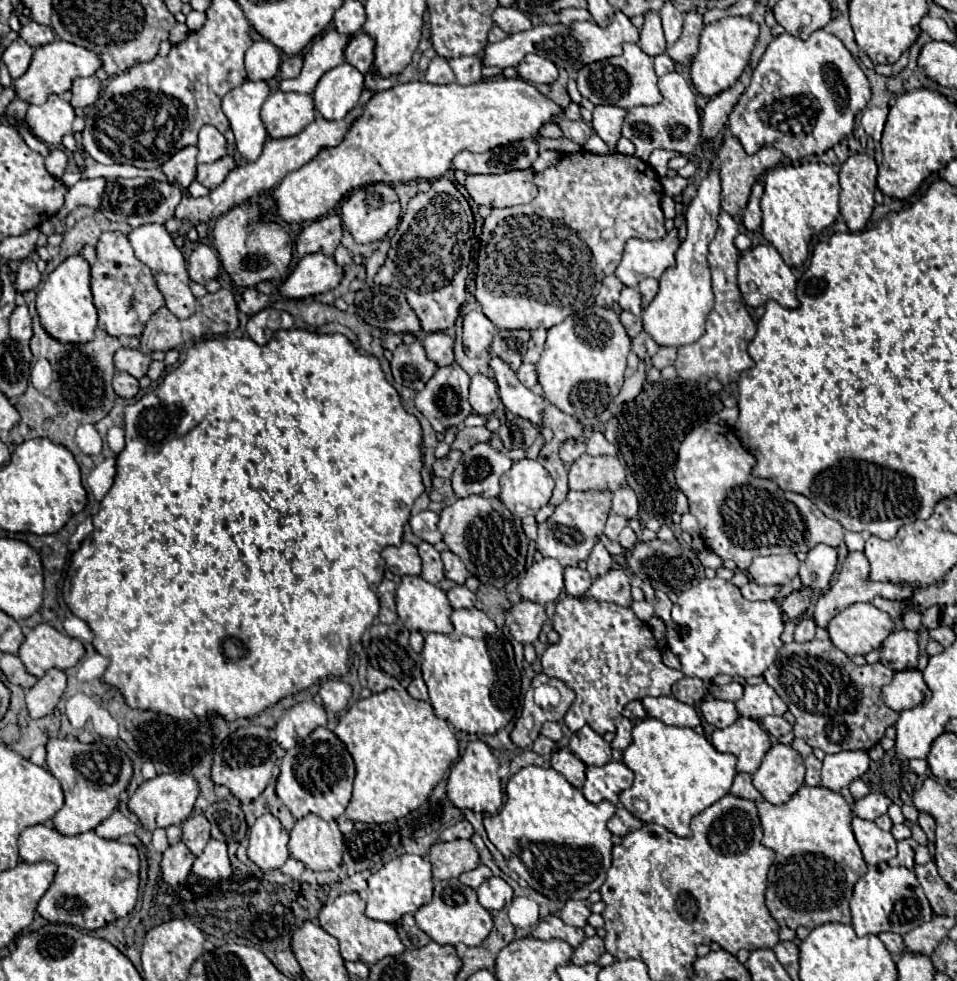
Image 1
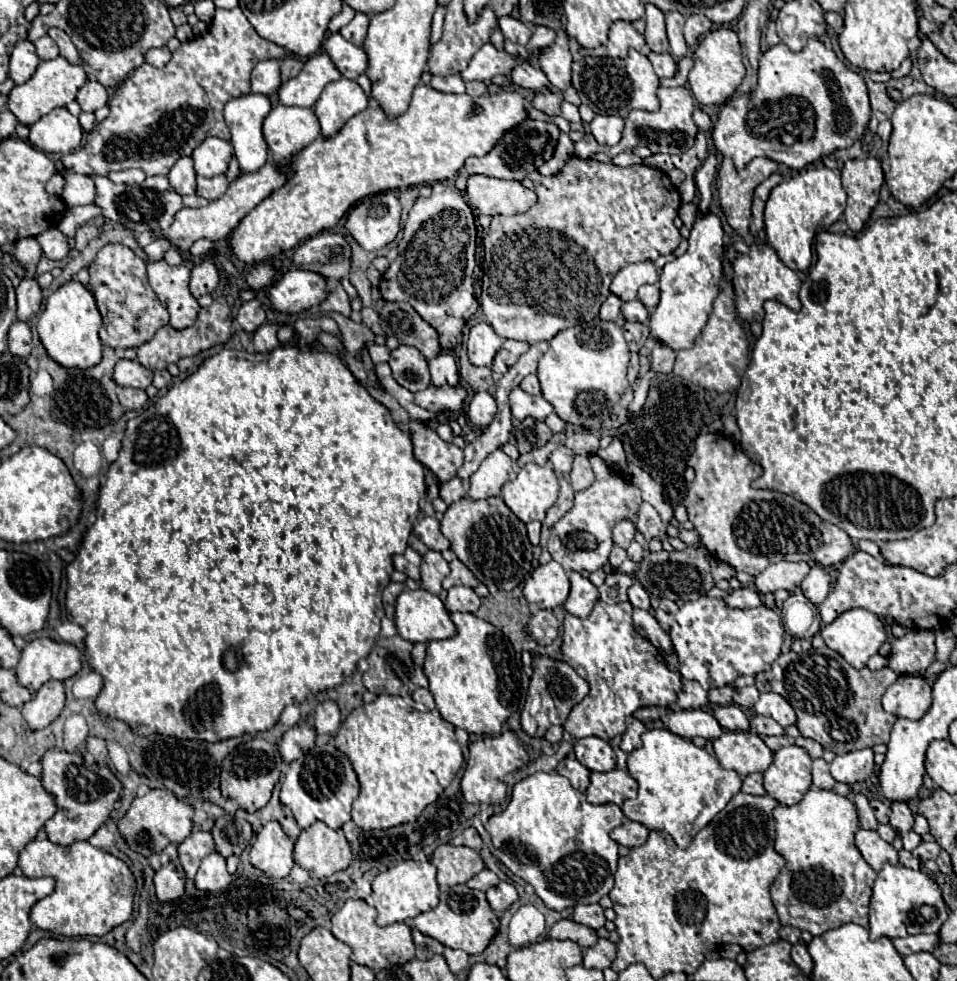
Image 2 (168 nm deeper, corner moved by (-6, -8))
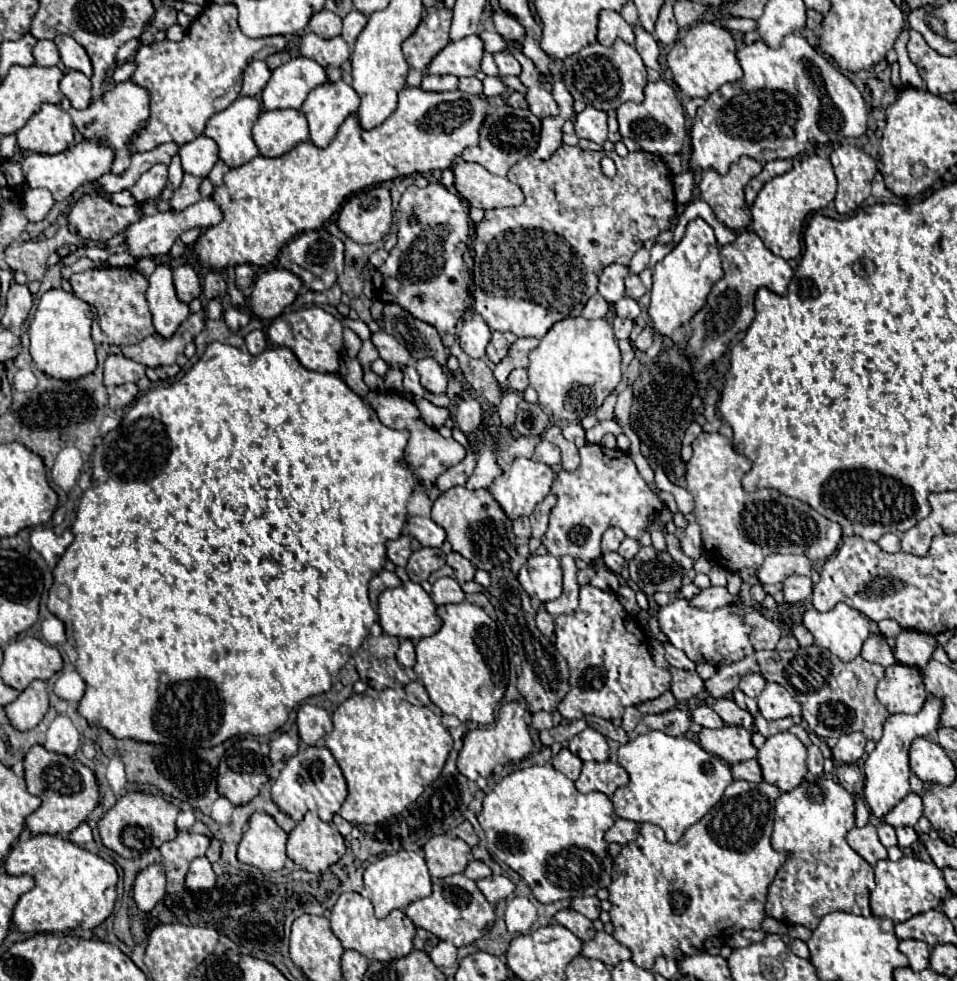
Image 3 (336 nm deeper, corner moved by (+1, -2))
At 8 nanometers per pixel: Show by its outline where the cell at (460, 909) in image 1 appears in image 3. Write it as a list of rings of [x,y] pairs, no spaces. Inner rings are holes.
[[[453,874],[441,880],[435,880],[433,884],[433,894],[423,900],[415,900],[405,908],[405,914],[411,918],[411,922],[417,928],[425,928],[433,932],[439,940],[449,940],[457,948],[469,946],[475,940],[479,940],[495,920],[493,906],[485,900],[481,890],[473,880],[469,880],[463,874]]]

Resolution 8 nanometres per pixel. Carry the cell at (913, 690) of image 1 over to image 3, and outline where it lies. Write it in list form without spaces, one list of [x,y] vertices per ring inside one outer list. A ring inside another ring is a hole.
[[[893,664],[885,670],[885,678],[877,684],[877,698],[891,714],[917,714],[927,698],[921,672],[911,666]]]

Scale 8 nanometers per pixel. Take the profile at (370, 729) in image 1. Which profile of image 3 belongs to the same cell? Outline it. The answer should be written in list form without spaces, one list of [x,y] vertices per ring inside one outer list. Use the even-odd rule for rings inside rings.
[[[367,688],[363,694],[353,694],[333,712],[333,726],[333,732],[325,736],[325,746],[335,756],[347,780],[349,796],[345,798],[339,814],[351,824],[377,824],[405,810],[435,778],[439,778],[453,748],[453,738],[443,728],[441,716],[427,706],[409,704],[393,688],[385,688],[381,692]]]

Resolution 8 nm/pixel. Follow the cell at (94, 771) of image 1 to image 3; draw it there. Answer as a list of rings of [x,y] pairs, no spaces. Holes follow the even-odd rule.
[[[33,746],[25,756],[25,782],[27,790],[43,800],[37,812],[33,812],[25,822],[33,834],[61,834],[67,836],[75,830],[93,808],[99,804],[99,786],[95,774],[77,758],[55,754],[43,746]]]

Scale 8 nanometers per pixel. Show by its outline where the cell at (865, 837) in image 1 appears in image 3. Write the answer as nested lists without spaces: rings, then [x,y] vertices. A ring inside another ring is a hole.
[[[867,824],[867,826],[863,826],[863,828],[857,828],[857,826],[851,828],[851,830],[847,832],[847,842],[849,842],[849,846],[851,846],[861,858],[865,858],[871,866],[875,866],[877,860],[887,858],[887,848],[879,842],[873,824]]]

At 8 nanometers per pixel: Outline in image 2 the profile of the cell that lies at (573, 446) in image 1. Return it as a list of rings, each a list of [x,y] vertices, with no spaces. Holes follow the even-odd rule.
[[[558,446],[552,454],[550,454],[550,462],[552,462],[552,468],[558,472],[558,474],[568,474],[570,468],[572,468],[572,462],[574,462],[574,452],[566,446]]]

